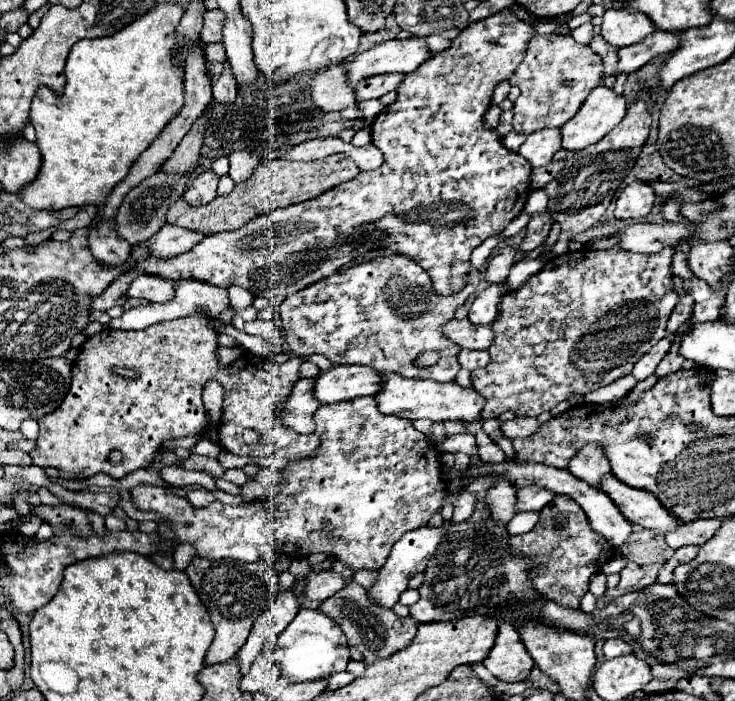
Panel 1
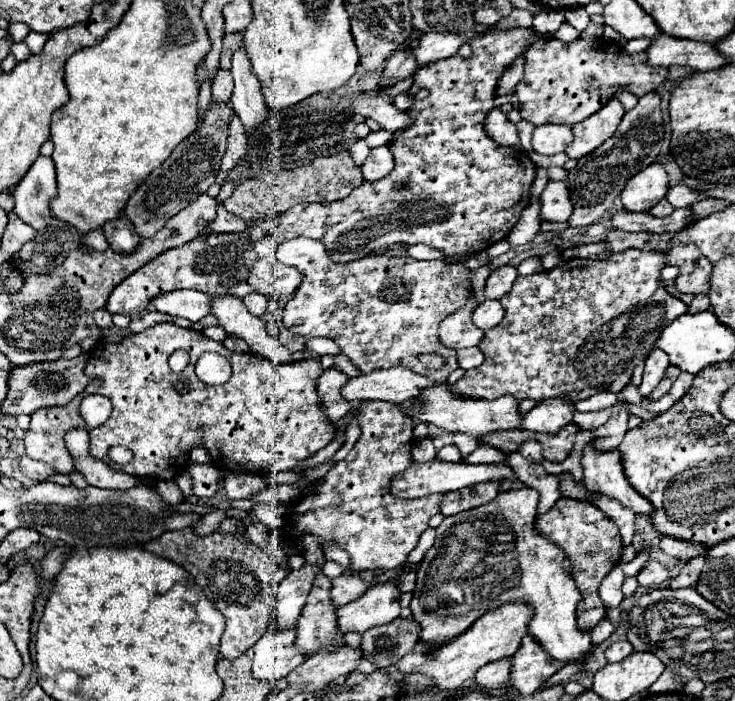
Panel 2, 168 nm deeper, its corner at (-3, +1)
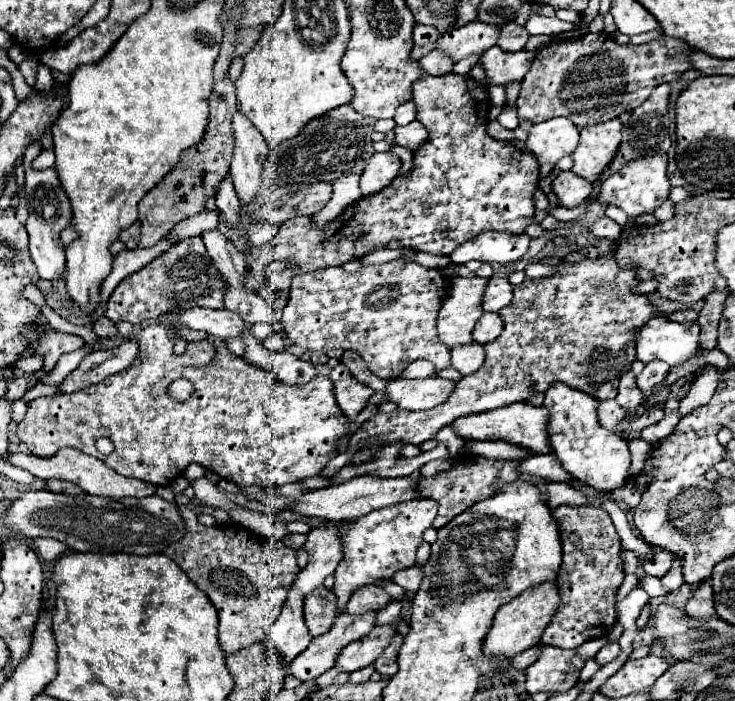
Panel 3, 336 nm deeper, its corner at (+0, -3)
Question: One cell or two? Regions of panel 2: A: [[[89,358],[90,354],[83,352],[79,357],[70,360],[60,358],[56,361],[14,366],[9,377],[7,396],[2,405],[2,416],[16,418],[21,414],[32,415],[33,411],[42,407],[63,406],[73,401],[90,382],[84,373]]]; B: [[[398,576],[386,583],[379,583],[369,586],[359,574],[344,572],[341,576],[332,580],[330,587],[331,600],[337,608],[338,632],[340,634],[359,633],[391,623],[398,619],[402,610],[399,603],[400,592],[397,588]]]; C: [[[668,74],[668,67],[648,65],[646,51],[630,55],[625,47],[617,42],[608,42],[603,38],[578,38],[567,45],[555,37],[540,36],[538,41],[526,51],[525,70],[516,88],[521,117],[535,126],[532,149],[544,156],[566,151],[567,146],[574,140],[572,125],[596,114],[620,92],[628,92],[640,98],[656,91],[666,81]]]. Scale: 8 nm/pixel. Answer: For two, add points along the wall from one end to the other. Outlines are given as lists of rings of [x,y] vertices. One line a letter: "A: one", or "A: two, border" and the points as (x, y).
A: one
B: two, border (370, 586), (358, 598), (337, 608)
C: two, border (535, 126), (544, 122), (563, 123), (571, 126)

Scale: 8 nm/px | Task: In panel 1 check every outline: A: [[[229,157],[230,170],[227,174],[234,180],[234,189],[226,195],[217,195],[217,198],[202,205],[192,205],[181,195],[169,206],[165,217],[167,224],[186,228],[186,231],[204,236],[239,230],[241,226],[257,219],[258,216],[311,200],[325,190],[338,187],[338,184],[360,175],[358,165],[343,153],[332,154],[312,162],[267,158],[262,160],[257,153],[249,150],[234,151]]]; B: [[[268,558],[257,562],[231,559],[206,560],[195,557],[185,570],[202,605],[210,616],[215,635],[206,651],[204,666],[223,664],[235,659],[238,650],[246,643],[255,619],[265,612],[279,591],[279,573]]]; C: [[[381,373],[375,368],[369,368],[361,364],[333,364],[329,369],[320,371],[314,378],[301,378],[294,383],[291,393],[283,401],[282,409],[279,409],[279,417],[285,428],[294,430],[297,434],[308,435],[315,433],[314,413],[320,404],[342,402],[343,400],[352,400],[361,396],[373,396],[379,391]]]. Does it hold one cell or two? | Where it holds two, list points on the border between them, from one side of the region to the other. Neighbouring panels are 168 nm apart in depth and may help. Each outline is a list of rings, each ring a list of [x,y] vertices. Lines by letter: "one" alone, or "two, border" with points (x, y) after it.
A: two, border (261, 159), (246, 179), (235, 183)
B: one
C: two, border (314, 378), (310, 393), (319, 404)

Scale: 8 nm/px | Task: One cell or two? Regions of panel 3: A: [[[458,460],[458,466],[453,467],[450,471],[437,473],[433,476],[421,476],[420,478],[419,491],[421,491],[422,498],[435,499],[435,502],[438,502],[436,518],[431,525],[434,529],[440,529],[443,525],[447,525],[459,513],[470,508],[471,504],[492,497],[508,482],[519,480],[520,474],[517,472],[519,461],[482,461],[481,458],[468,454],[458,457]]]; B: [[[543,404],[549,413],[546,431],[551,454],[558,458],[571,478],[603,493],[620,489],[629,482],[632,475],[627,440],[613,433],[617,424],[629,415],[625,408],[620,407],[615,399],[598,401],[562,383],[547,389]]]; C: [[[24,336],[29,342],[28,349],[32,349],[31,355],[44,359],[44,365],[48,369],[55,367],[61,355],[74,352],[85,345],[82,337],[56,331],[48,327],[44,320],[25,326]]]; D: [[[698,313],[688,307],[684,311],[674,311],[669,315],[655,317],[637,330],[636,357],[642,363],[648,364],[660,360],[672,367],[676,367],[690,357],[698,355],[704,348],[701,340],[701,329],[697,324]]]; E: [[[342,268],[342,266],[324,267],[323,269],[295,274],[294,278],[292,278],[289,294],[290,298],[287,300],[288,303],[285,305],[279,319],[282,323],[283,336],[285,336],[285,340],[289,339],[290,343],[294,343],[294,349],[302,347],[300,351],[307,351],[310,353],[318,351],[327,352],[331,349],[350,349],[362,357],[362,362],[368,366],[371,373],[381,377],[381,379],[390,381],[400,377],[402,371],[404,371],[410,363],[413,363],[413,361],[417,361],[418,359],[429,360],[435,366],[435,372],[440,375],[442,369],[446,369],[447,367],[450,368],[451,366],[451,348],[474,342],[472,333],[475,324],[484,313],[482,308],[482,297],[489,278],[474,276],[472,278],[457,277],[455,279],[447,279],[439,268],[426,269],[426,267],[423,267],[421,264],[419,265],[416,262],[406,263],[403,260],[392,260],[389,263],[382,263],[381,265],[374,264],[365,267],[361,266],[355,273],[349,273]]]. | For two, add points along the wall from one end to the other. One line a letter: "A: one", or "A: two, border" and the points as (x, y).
A: one
B: two, border (599, 401), (596, 406), (596, 418), (605, 428), (612, 430)
C: one
D: two, border (664, 317), (669, 320), (689, 323), (696, 322)
E: two, border (450, 279), (447, 295), (437, 312), (434, 323), (439, 340), (450, 348)

